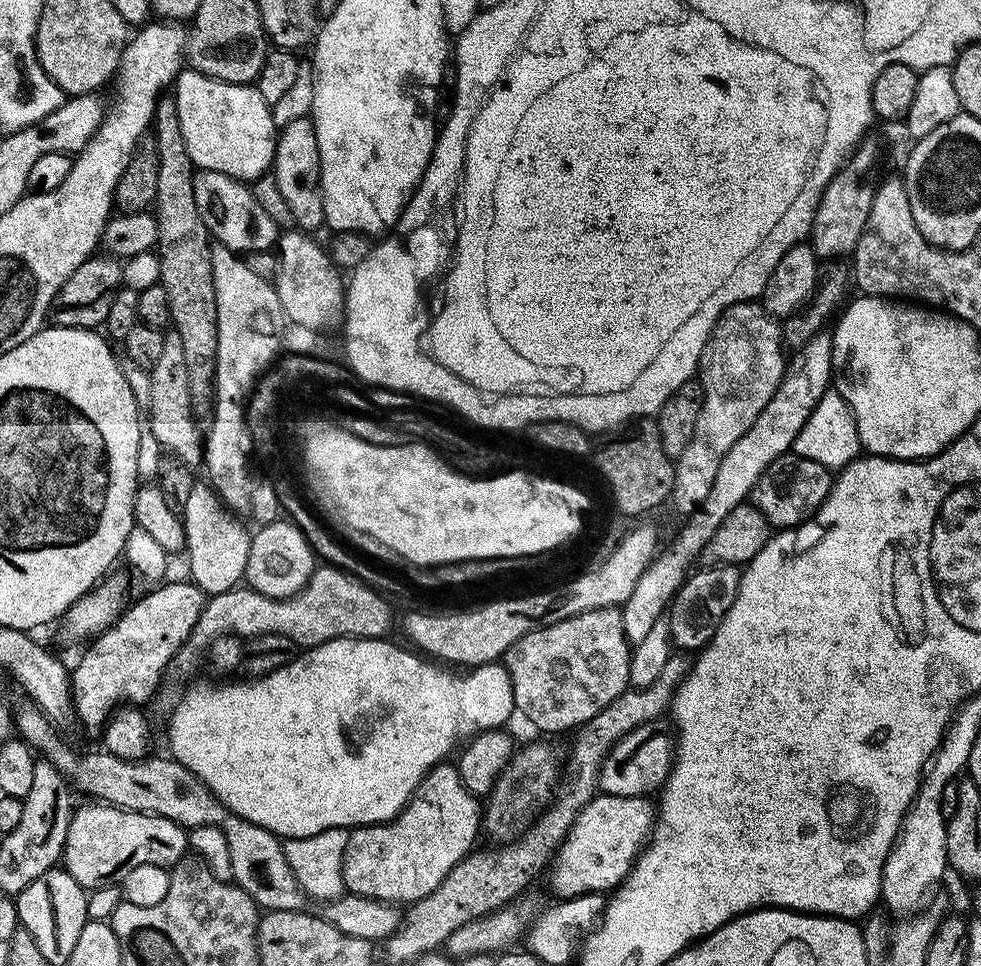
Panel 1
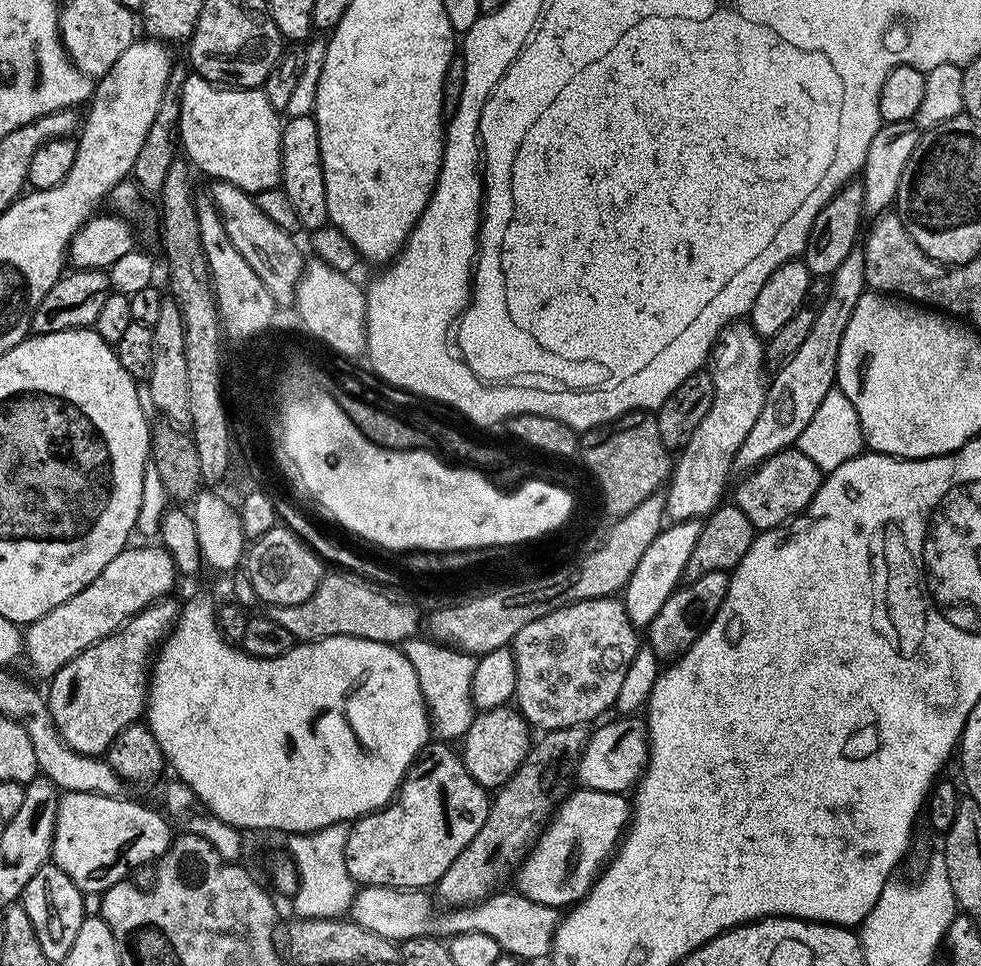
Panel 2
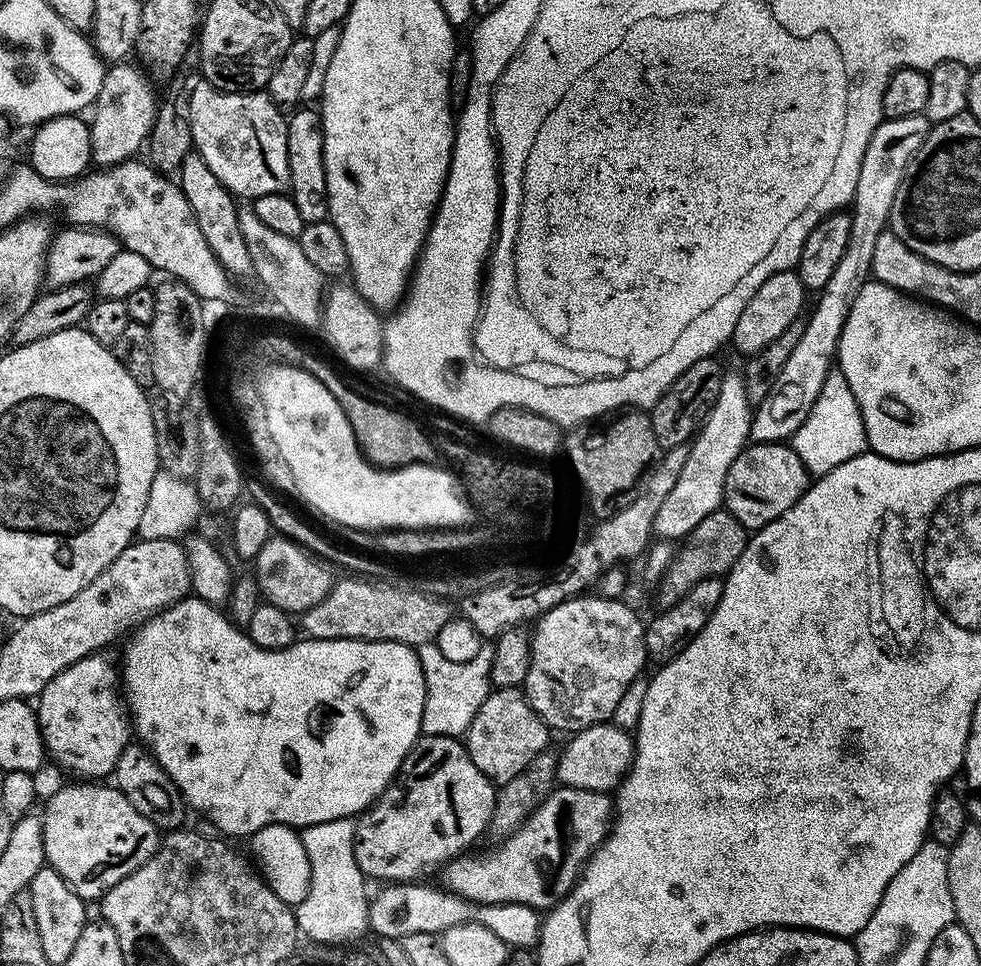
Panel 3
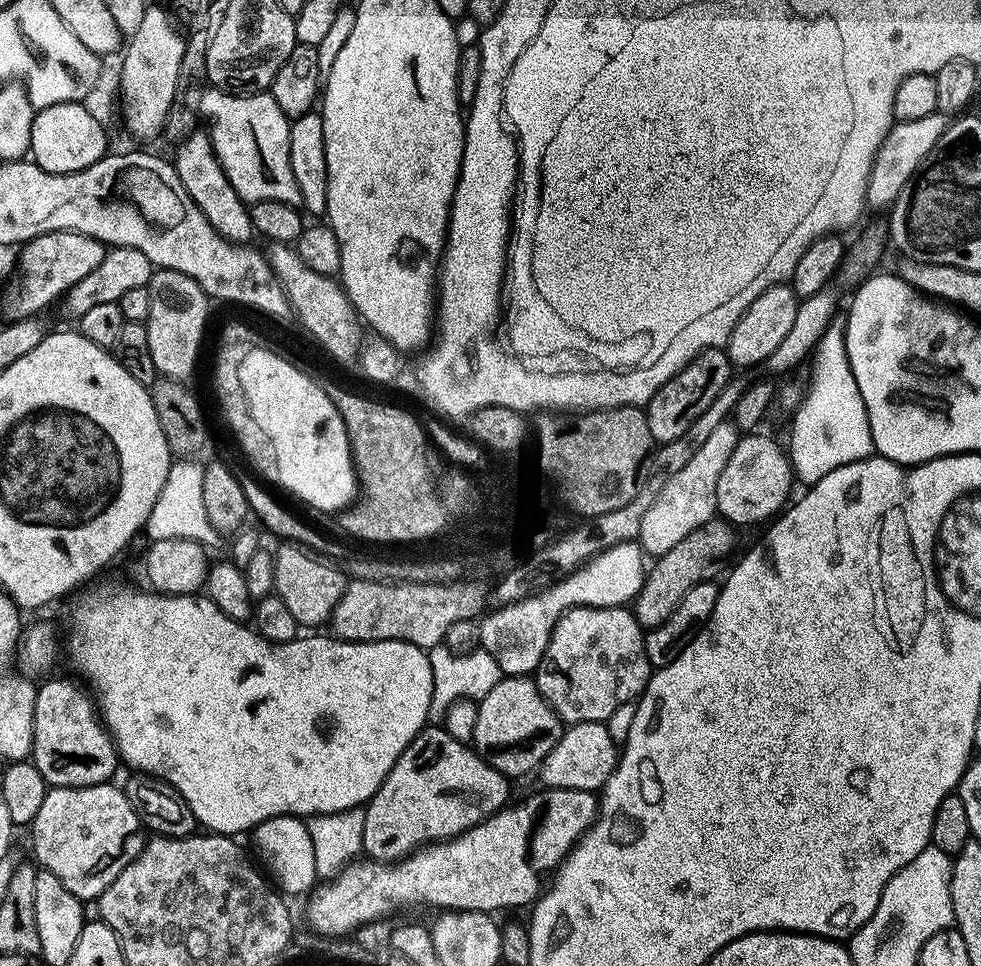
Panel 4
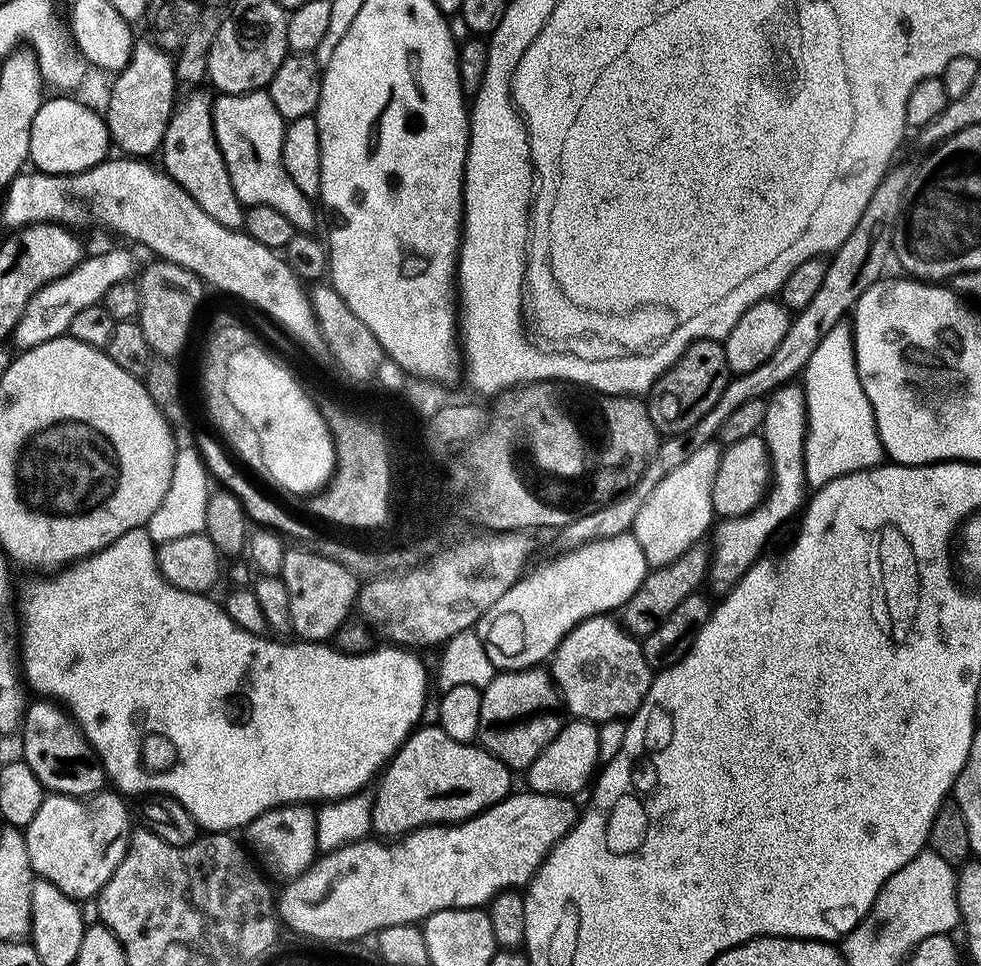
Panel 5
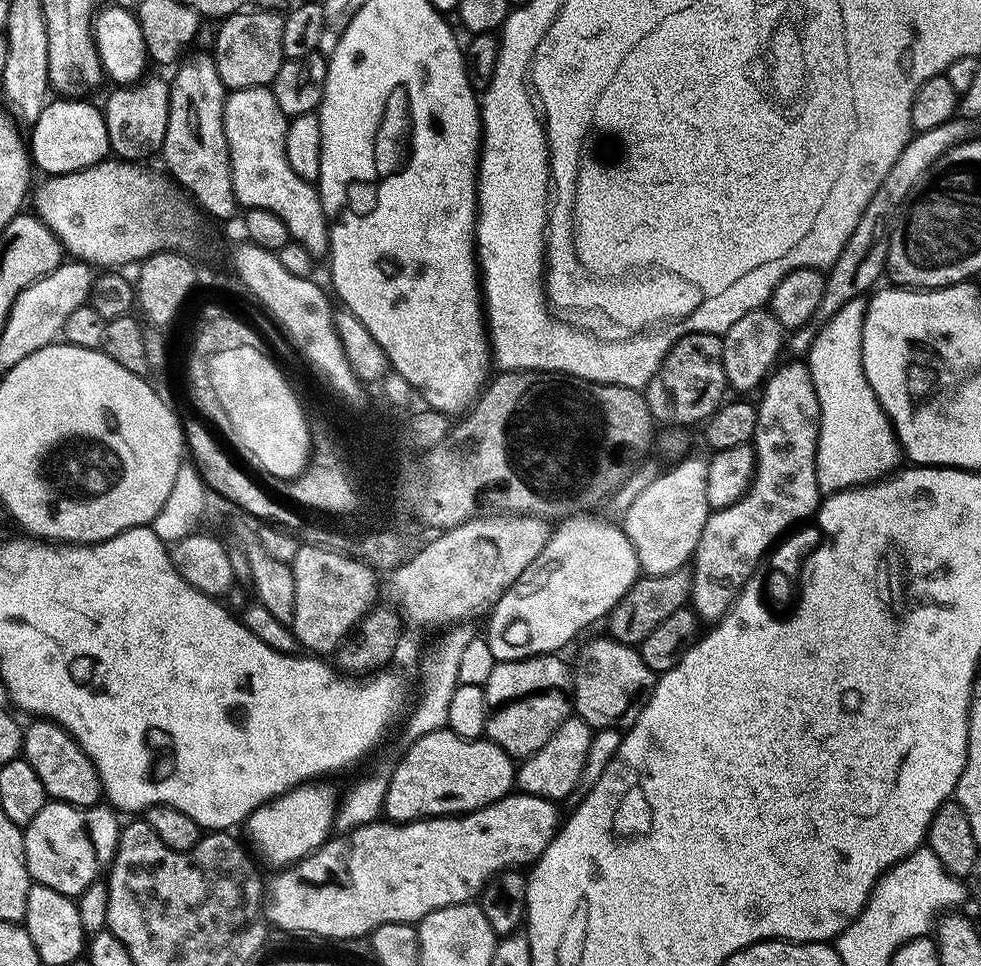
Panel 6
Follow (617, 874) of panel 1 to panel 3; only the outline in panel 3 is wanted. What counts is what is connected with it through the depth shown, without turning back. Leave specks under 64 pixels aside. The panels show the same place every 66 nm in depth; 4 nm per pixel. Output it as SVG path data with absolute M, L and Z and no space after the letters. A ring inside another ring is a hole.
M553 787L552 793L515 832L503 837L497 848L485 856L461 854L443 865L443 887L475 904L516 903L550 910L572 892L584 865L608 837L613 819L614 800L609 793Z

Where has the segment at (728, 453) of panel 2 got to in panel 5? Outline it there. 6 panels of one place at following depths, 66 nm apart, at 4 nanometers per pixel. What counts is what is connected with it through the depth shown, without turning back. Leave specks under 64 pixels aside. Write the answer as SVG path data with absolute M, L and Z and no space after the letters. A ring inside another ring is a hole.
M719 443L703 444L682 462L675 470L670 470L658 486L654 486L654 494L642 502L642 510L632 523L630 535L642 546L642 554L646 554L649 565L659 566L674 562L686 550L701 543L700 540L709 535L714 524L712 511L712 487L714 474L718 474L718 462L722 448Z

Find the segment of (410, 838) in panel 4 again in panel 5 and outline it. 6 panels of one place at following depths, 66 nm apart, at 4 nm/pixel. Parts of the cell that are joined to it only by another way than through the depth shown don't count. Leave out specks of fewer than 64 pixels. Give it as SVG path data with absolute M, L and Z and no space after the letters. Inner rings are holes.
M439 726L424 727L404 741L377 781L371 822L379 837L399 838L425 824L459 824L513 791L513 769L479 743L455 741Z

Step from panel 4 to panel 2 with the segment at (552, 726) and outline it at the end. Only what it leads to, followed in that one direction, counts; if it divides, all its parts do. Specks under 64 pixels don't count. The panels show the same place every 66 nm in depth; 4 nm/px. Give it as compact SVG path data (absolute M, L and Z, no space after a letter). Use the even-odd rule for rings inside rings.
M510 706L492 708L475 715L462 738L460 753L470 776L486 790L500 788L517 772L521 762L527 759L532 745L532 734L528 722L517 709Z

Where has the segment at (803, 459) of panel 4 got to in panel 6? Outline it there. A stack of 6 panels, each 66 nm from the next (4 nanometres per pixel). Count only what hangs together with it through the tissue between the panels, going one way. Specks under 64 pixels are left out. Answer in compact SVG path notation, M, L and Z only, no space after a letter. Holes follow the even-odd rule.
M863 299L851 300L842 306L817 331L812 349L808 351L806 363L814 390L820 403L820 433L816 446L816 473L821 493L840 492L843 488L859 488L861 484L871 484L883 480L897 471L902 460L902 449L896 441L896 433L892 431L892 423L882 410L870 382L864 376L862 366L862 326L864 325Z

